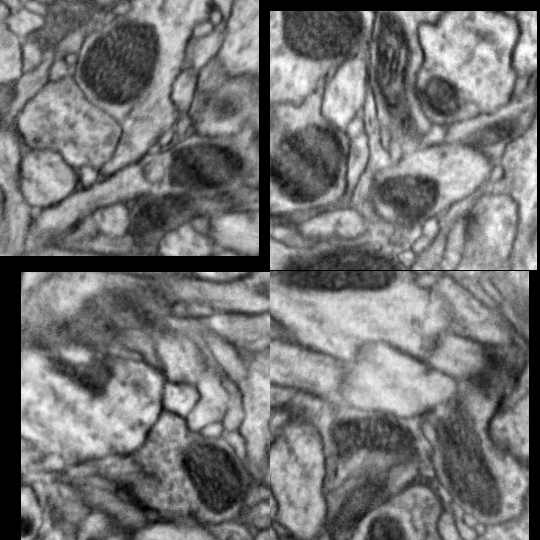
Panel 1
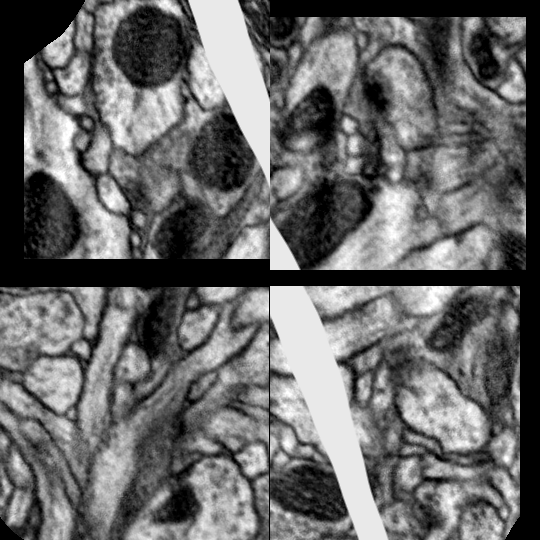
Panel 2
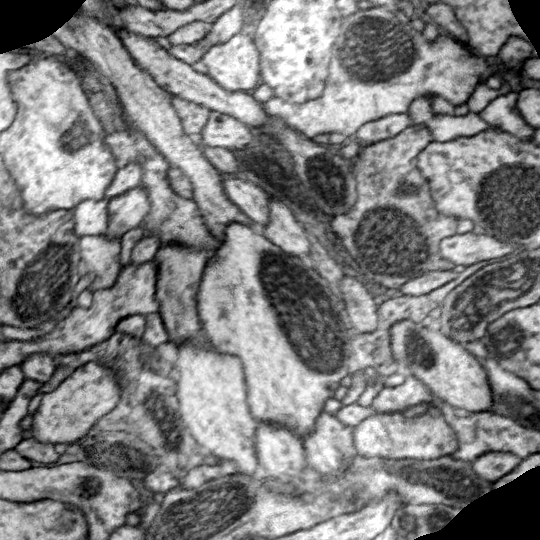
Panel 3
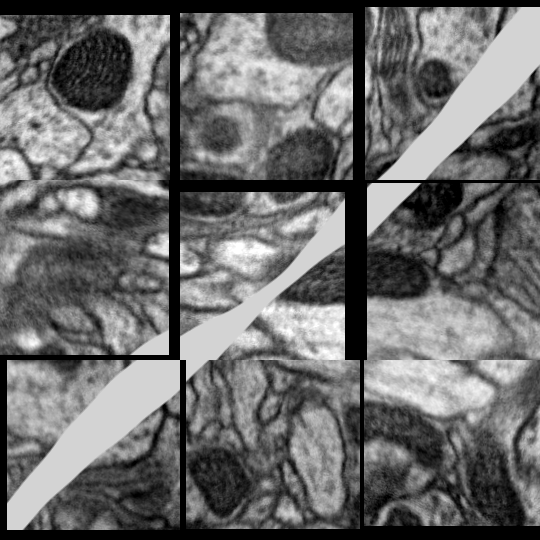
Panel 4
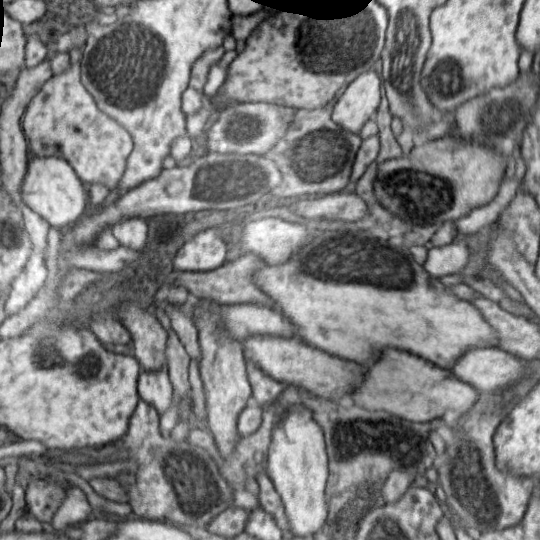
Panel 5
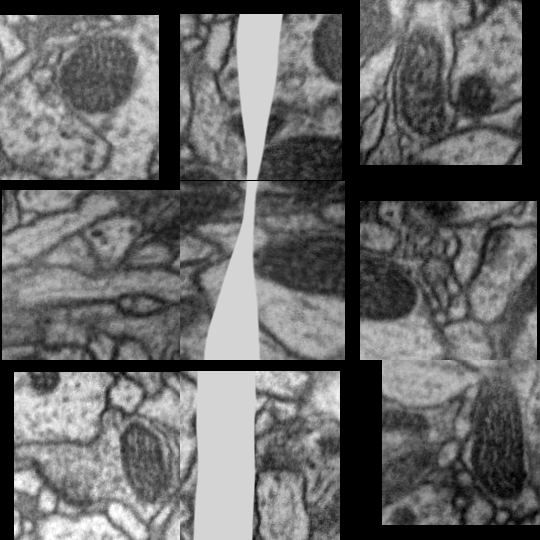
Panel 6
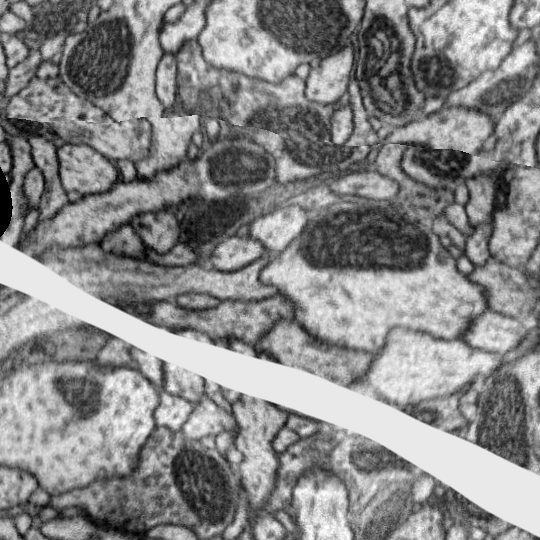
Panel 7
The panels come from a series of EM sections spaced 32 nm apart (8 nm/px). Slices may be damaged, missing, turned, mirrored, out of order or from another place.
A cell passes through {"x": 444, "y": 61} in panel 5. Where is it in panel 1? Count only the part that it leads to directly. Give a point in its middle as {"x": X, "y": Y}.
{"x": 468, "y": 70}

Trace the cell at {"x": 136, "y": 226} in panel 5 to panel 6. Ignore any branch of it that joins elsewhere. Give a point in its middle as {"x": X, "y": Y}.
{"x": 112, "y": 234}

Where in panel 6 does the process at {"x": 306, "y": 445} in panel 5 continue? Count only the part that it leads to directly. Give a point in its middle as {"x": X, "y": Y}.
{"x": 284, "y": 528}

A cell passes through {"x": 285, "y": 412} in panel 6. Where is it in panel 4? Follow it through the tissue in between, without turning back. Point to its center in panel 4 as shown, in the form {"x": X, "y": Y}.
{"x": 282, "y": 382}

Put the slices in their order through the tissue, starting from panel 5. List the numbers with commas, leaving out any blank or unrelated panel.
5, 4, 1, 2, 7, 3, 6

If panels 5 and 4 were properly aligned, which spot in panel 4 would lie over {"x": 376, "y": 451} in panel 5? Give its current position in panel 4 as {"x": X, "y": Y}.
{"x": 392, "y": 440}

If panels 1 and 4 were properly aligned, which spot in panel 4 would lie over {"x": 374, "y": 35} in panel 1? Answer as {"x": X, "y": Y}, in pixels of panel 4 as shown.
{"x": 381, "y": 31}

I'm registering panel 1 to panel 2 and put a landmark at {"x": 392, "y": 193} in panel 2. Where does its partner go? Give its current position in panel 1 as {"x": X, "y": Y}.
{"x": 408, "y": 291}

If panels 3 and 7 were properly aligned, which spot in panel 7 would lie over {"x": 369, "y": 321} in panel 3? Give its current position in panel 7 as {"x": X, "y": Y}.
{"x": 389, "y": 184}

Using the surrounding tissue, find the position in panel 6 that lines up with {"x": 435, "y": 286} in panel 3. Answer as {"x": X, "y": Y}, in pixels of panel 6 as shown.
{"x": 381, "y": 125}

